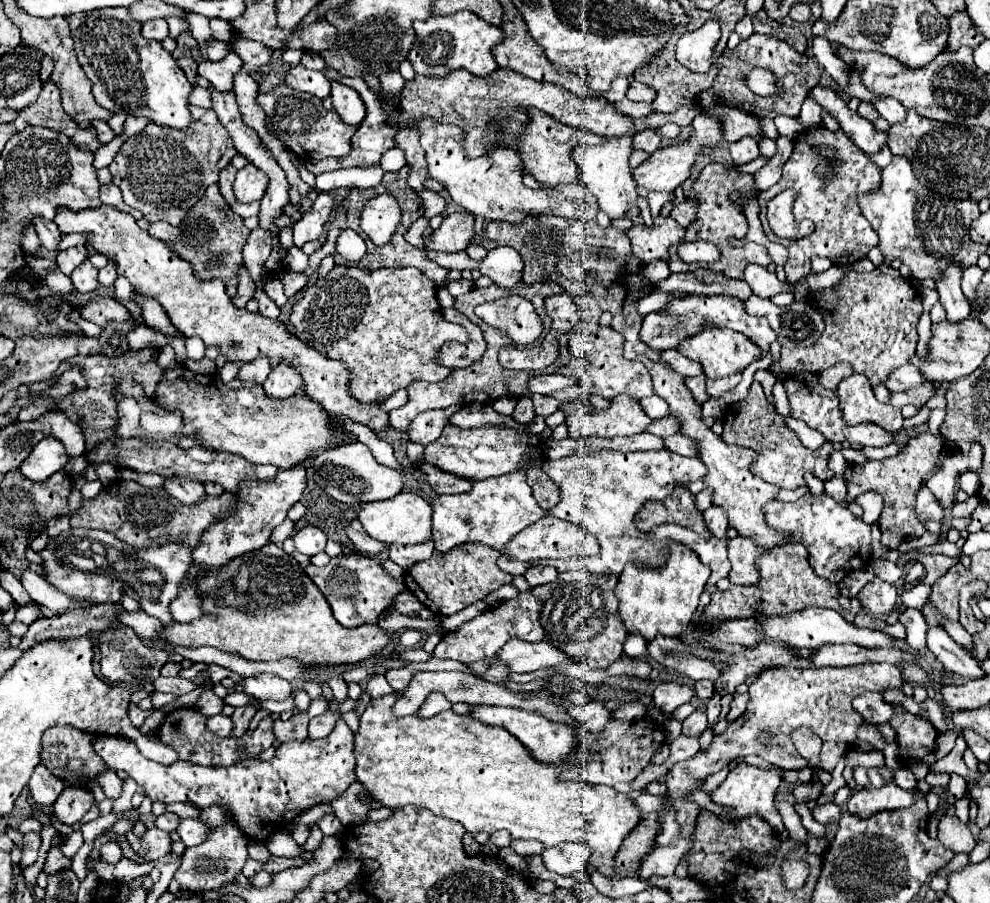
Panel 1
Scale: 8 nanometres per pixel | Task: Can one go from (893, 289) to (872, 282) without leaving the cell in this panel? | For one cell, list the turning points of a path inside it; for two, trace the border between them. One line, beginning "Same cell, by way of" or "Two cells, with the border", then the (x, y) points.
Same cell, by way of (884, 281)

